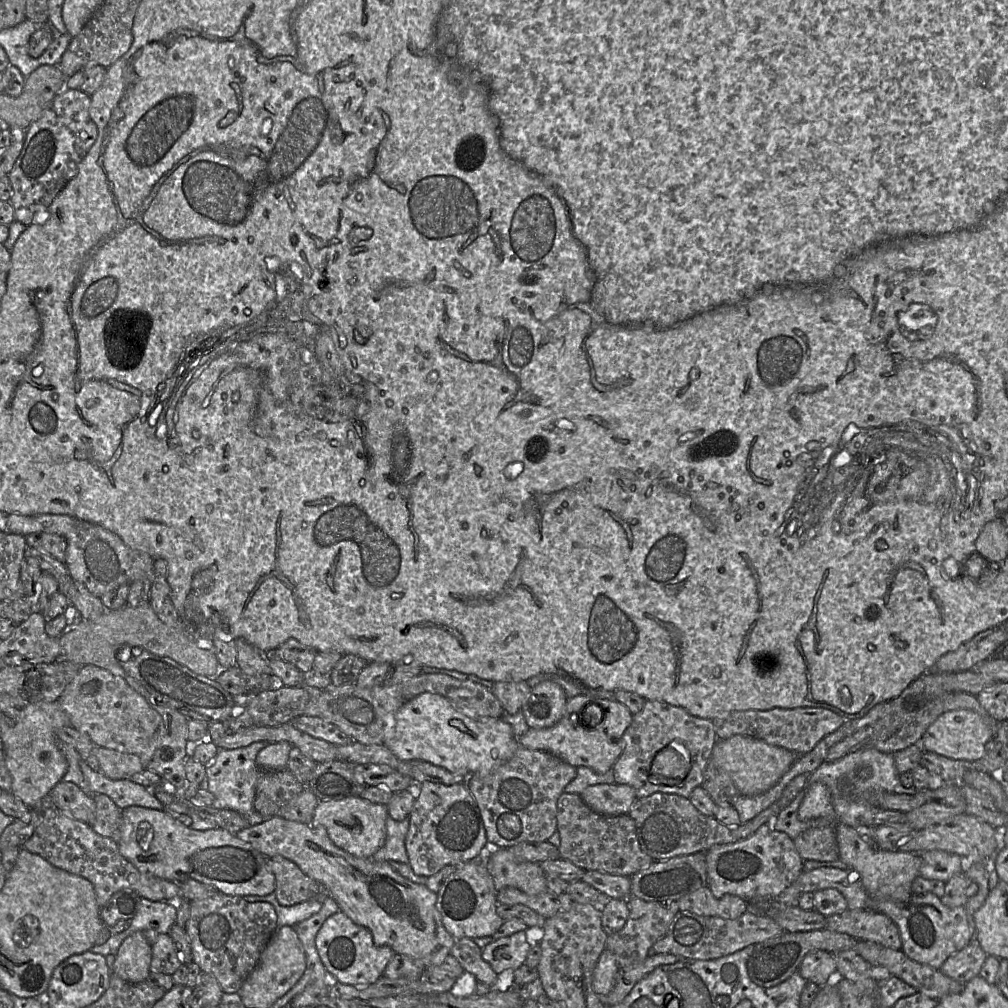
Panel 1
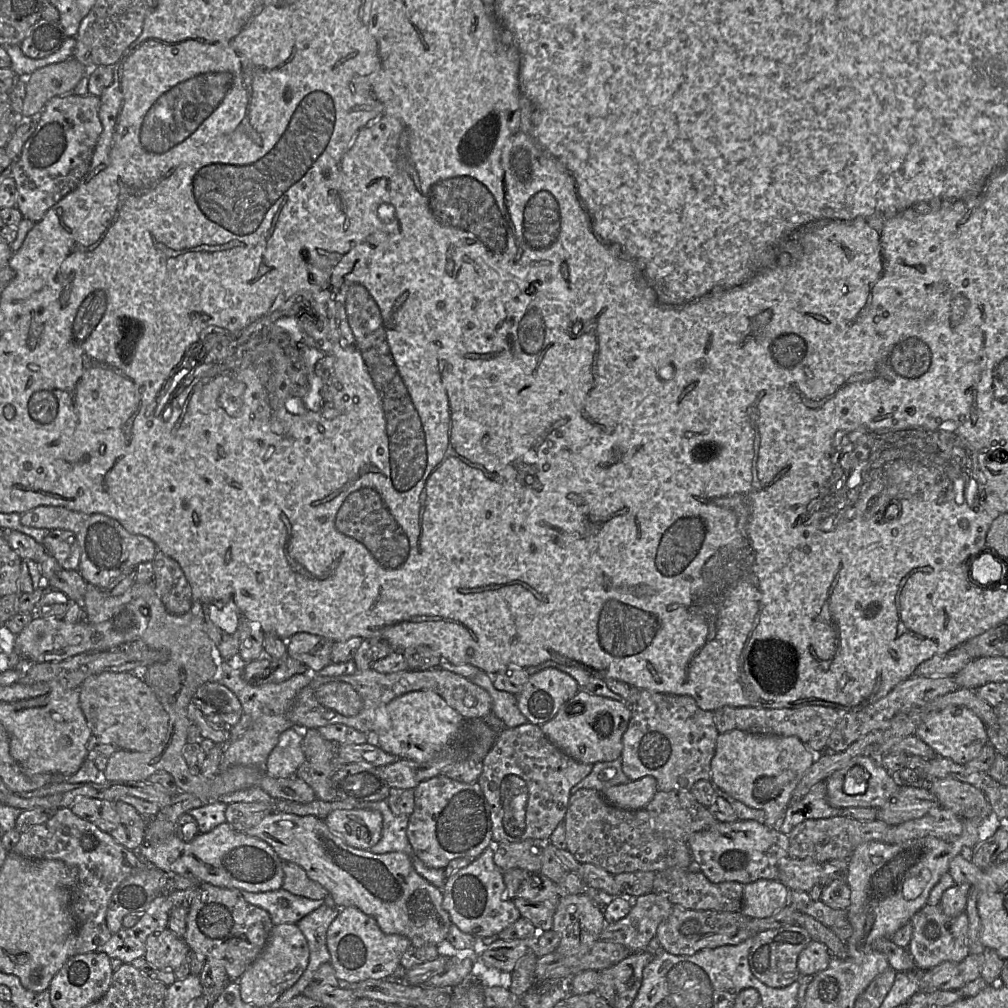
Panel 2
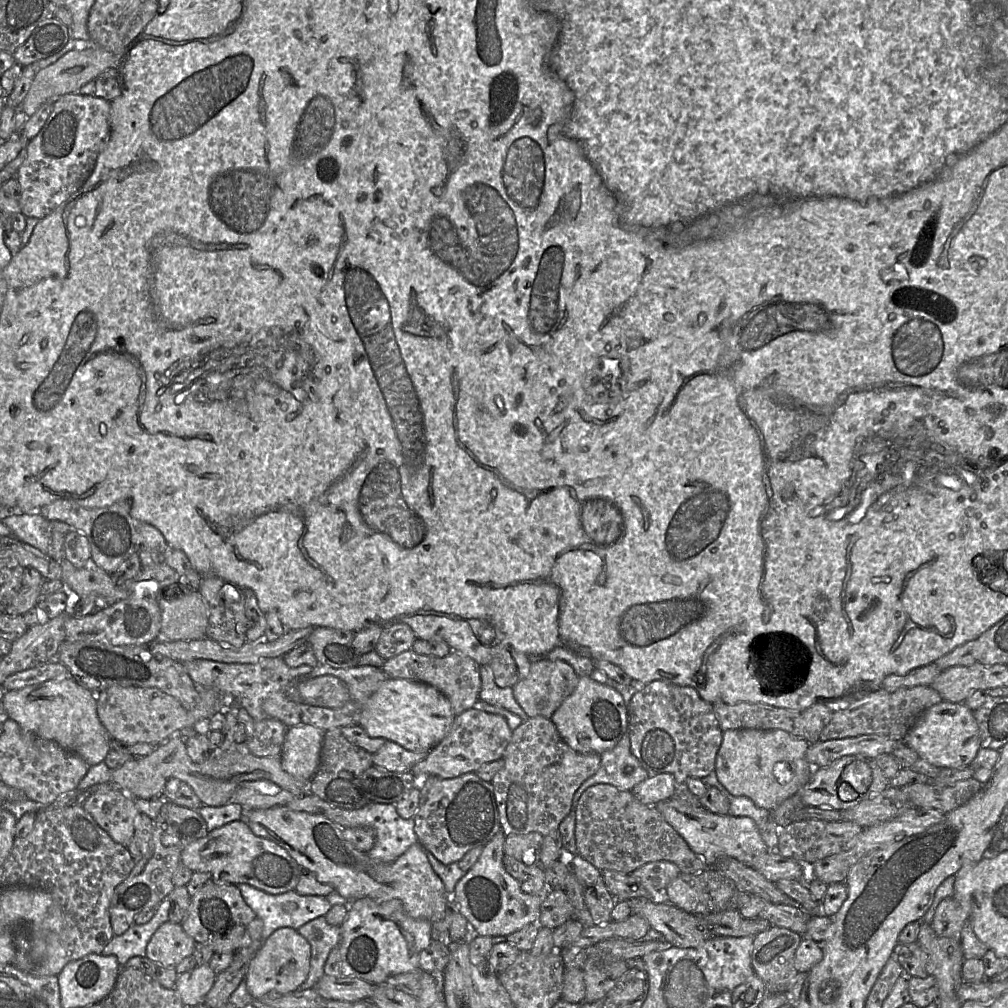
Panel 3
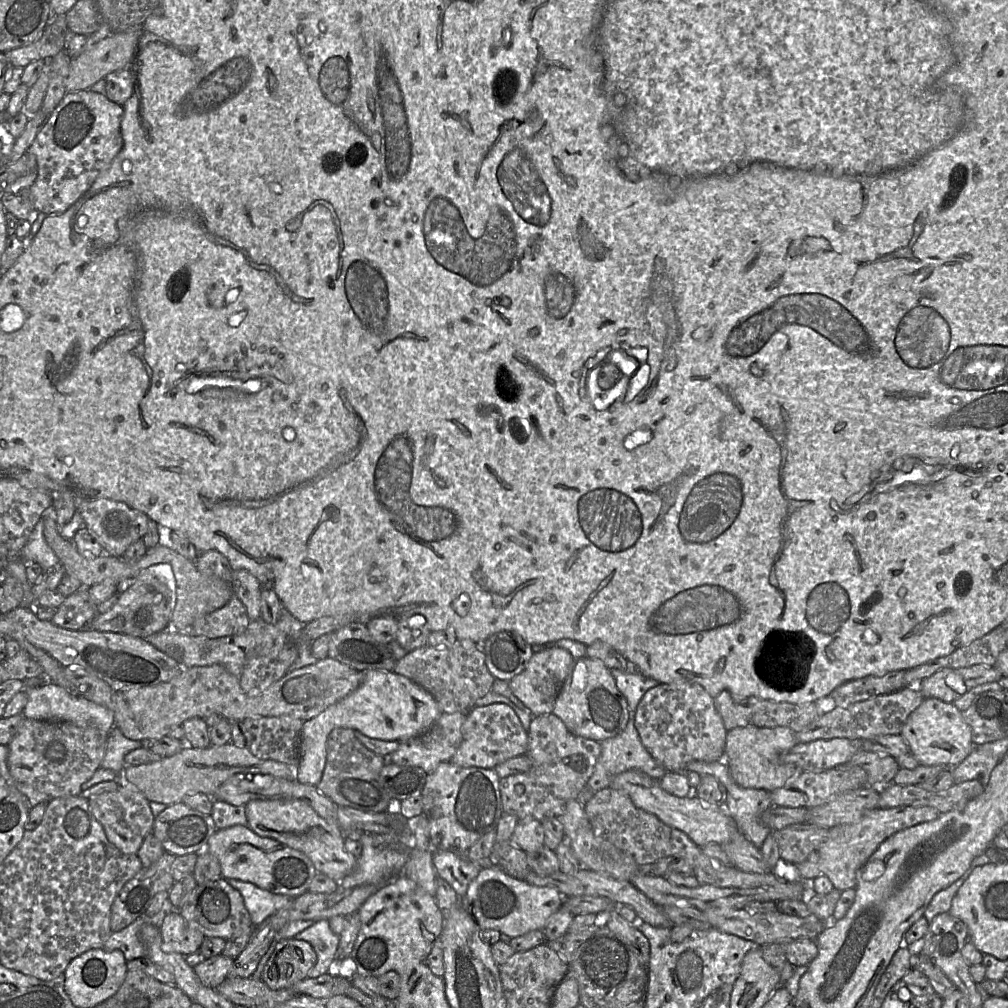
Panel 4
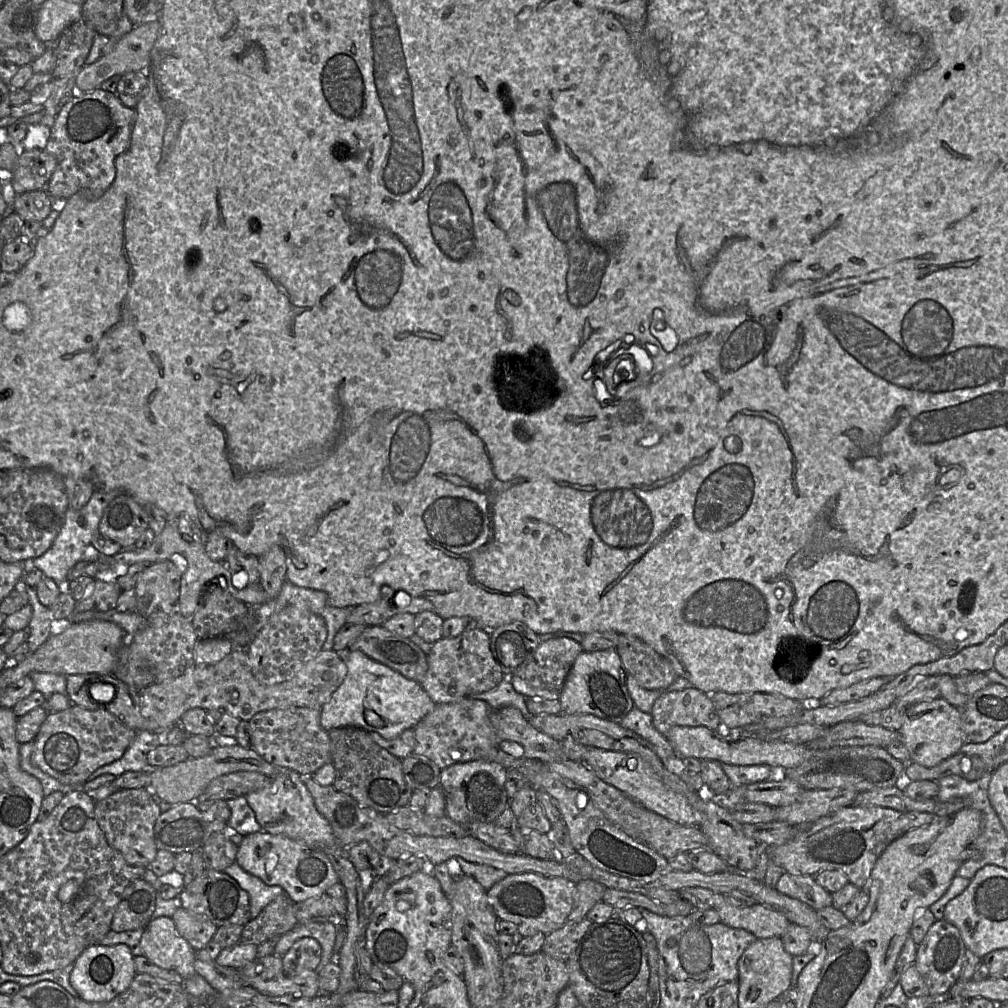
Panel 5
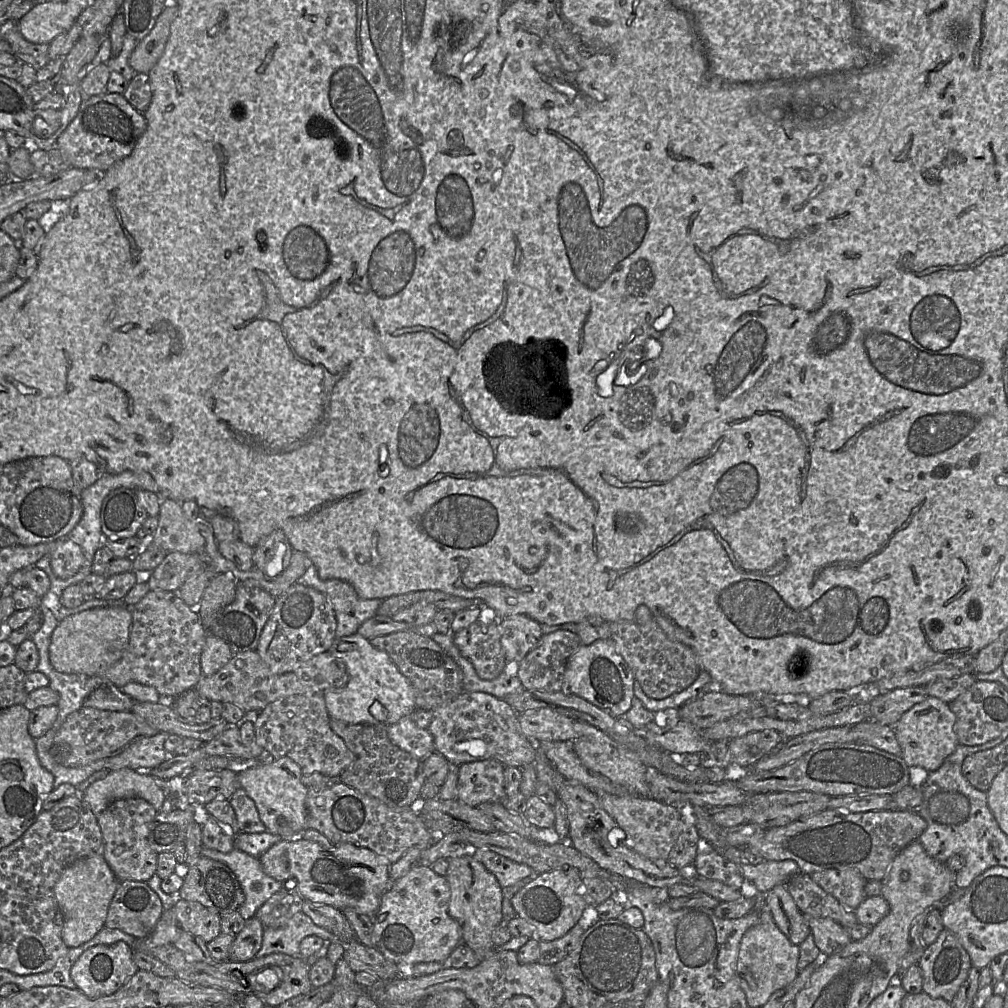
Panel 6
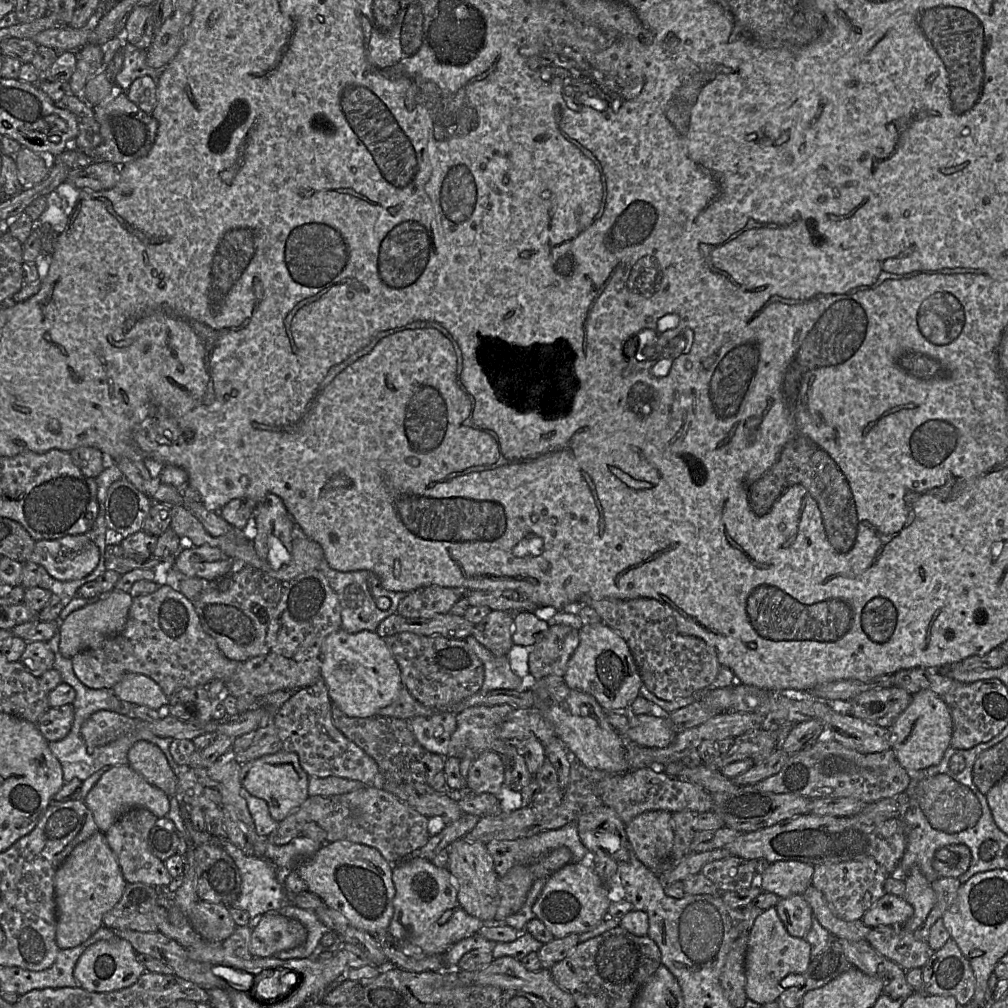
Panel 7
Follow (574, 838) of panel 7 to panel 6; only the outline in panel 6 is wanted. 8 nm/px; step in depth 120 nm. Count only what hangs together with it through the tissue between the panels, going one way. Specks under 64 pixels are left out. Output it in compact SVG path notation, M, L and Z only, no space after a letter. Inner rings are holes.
M474 848L471 856L496 876L502 889L533 873L528 865L517 863L490 850Z

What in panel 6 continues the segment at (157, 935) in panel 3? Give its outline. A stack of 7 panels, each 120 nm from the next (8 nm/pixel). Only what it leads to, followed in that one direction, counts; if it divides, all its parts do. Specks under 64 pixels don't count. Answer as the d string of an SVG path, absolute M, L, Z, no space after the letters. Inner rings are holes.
M176 898L173 906L180 928L208 943L221 934L221 916L193 901Z

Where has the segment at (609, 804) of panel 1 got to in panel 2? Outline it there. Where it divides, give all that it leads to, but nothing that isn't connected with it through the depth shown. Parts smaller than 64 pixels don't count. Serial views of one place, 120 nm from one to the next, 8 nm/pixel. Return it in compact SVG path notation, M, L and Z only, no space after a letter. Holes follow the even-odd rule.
M645 776L639 780L607 788L602 794L604 799L616 808L639 810L647 806L657 791L657 780L652 776Z

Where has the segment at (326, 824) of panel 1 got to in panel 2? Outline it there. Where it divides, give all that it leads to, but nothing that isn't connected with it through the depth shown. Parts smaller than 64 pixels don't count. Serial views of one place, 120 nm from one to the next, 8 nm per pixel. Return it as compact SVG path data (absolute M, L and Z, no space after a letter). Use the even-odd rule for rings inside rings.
M338 809L324 819L328 828L351 847L369 850L382 836L383 818L371 809Z

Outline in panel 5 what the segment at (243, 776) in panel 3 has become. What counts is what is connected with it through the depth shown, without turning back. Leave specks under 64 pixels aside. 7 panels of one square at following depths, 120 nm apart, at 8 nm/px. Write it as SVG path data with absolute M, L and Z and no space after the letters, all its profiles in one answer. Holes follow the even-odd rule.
M220 740L220 743L206 756L188 758L173 766L154 768L151 775L150 789L163 801L175 805L196 801L204 792L208 784L215 778L239 771L256 771L268 777L275 777L288 770L268 762L253 748L245 748L236 740Z

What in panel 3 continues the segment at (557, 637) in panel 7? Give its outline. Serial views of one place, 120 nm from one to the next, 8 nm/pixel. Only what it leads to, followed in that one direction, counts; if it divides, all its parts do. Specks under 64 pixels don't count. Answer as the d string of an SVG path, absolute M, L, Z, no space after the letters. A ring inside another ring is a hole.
M530 657L528 675L512 687L515 700L529 718L550 719L562 702L575 690L579 676L574 669L562 660L548 660L544 657Z

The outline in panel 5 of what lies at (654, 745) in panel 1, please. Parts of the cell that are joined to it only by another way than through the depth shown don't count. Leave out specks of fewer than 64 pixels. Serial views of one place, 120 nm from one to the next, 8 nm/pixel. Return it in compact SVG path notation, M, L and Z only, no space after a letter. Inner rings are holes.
M695 687L661 695L650 714L655 728L665 736L673 726L705 726L716 731L723 729L711 696Z

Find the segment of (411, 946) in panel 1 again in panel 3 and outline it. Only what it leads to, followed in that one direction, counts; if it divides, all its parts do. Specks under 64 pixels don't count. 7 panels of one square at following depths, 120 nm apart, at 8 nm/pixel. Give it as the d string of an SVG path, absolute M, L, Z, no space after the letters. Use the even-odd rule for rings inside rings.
M275 806L248 811L243 808L241 820L245 821L256 836L281 846L305 872L314 875L318 882L330 885L342 897L350 901L361 898L376 901L398 899L409 916L432 924L432 940L445 939L448 935L446 914L450 896L433 871L426 857L426 850L418 842L394 862L384 863L355 849L343 838L342 828L323 815Z

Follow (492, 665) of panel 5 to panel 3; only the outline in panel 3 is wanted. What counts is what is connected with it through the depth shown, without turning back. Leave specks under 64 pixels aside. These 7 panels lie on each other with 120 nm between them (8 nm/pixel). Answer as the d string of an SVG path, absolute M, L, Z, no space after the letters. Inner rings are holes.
M410 649L386 660L381 669L389 678L421 682L436 688L448 698L456 716L473 708L479 700L480 665L458 652L451 652L445 657L435 657L420 655Z

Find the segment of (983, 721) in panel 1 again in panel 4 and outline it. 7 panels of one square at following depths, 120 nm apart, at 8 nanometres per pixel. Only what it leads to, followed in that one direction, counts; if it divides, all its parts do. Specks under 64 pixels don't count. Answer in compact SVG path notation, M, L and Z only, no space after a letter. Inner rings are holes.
M926 698L907 718L901 735L910 753L920 765L953 768L965 760L973 749L972 732L962 712L954 703Z

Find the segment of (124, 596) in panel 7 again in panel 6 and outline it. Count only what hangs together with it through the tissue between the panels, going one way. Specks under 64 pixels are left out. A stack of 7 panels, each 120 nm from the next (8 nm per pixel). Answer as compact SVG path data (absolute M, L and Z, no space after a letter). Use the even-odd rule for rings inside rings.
M131 606L99 607L68 616L51 636L49 661L59 672L101 676L119 661L128 646L132 625Z

